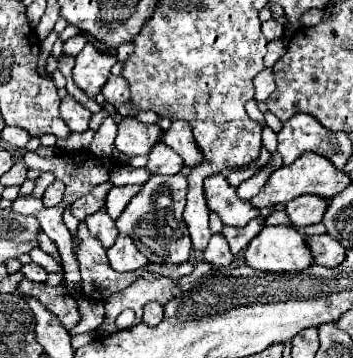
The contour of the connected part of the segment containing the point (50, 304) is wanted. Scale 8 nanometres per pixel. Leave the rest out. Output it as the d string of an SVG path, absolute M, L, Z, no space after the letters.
M23 279L17 285L17 293L39 299L45 305L47 311L51 311L53 315L59 317L59 321L63 323L63 327L67 331L73 329L79 323L77 303L69 295L69 291L65 287L61 287L61 285L59 287L47 287L45 283L33 283L29 279Z

